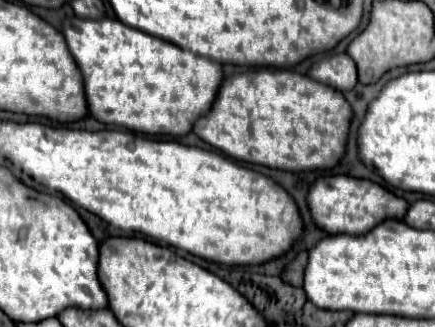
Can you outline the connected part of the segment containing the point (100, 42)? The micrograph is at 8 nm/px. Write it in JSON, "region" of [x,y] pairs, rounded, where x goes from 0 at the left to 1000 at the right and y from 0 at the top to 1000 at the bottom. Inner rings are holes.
{"region":[[[163,55],[145,67],[145,110],[154,141],[191,220],[195,281],[209,355],[241,379],[269,379],[301,404],[324,410],[389,410],[389,416],[425,416],[444,398],[444,373],[480,336],[480,312],[490,312],[490,287],[499,287],[499,263],[508,263],[513,202],[453,171],[444,159],[425,159],[402,135],[389,135],[370,116],[343,110],[324,92],[310,92],[274,61],[200,61],[200,55]]]}

